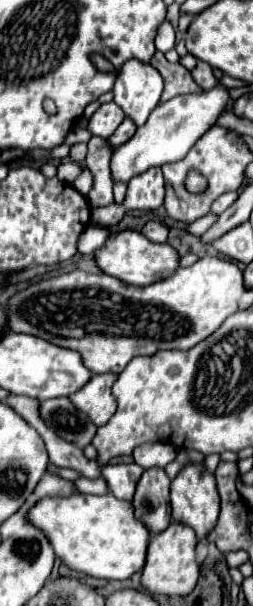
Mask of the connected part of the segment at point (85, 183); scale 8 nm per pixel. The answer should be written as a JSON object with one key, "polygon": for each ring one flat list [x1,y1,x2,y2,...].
{"polygon":[[83,169,83,173,75,179,73,185,75,185,75,189,79,189,83,195,87,195,89,189,91,189,91,185,93,185,93,175,89,175,89,171]]}

